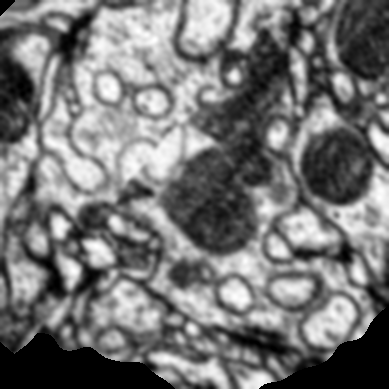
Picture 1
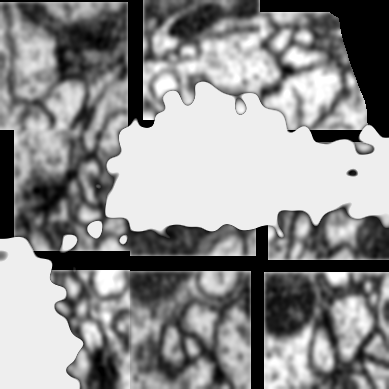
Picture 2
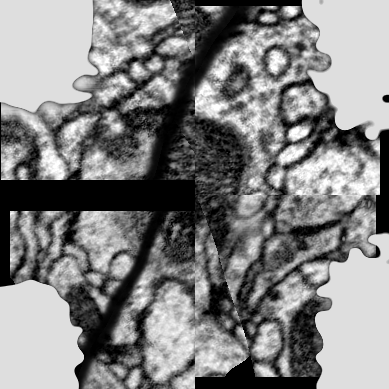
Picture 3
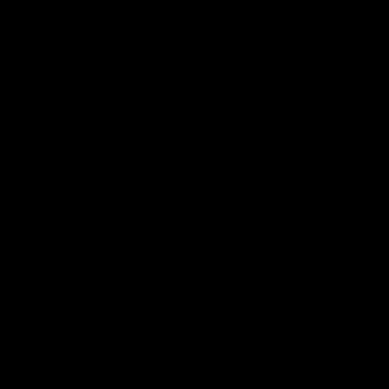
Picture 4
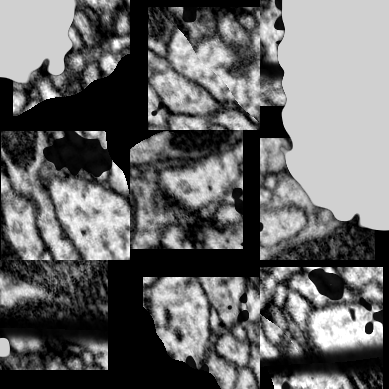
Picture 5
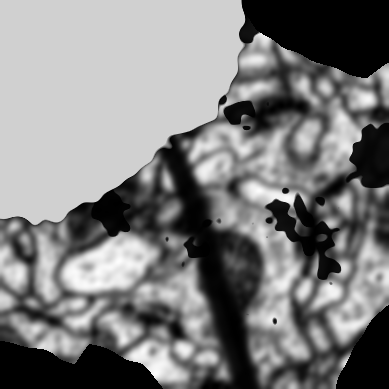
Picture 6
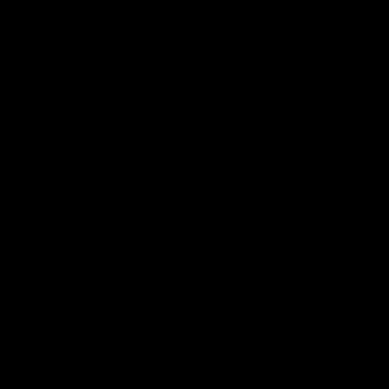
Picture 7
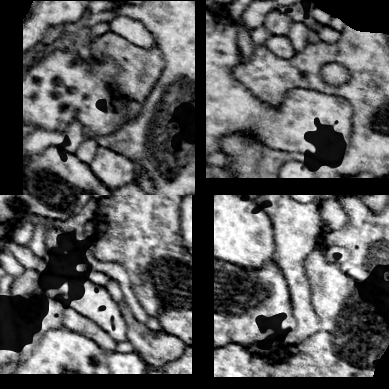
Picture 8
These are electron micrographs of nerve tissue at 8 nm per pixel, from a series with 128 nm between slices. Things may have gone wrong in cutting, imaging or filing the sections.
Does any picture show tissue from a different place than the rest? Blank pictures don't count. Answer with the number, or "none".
none

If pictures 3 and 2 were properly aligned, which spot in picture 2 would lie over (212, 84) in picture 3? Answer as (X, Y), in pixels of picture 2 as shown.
(123, 316)

